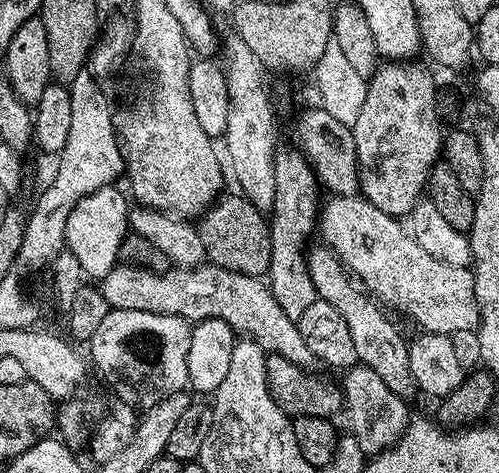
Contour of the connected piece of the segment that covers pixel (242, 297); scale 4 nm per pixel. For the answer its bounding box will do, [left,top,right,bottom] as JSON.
[106,262,316,368]

